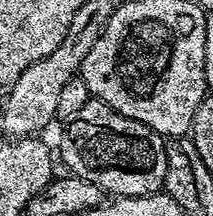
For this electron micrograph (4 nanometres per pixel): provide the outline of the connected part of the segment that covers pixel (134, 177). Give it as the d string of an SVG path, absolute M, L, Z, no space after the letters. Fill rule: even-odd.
M90 99L87 107L79 111L64 126L65 134L61 137L61 157L70 174L82 177L95 183L95 187L104 189L106 194L118 197L146 197L152 193L160 193L165 188L165 176L171 168L171 161L165 154L166 138L160 137L151 127L139 123L135 119L127 119L119 111L107 107L107 103Z

